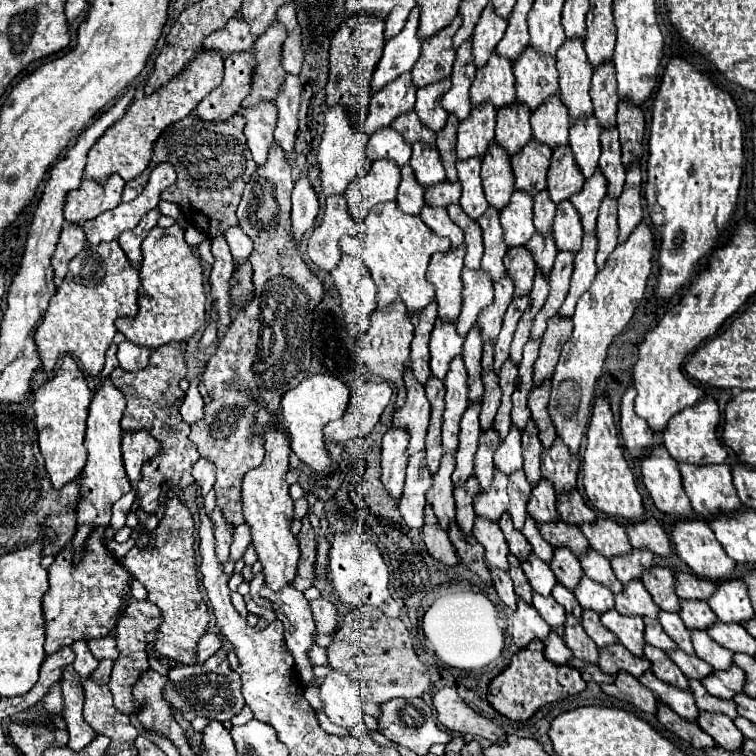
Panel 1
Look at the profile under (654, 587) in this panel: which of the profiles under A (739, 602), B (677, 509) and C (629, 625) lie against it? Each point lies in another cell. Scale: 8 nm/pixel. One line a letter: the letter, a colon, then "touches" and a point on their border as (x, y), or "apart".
A: apart
B: apart
C: apart

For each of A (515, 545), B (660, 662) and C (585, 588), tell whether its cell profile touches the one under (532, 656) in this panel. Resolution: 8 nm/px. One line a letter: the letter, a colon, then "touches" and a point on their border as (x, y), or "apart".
A: apart
B: apart
C: apart

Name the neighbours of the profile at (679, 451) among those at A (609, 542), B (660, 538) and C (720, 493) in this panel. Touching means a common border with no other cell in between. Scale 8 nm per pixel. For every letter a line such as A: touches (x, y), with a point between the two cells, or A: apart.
A: apart
B: apart
C: touches (700, 463)

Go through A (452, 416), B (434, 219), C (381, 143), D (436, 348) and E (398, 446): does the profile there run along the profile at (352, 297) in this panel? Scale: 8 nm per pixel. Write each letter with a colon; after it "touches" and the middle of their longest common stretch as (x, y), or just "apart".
A: apart
B: apart
C: apart
D: apart
E: apart

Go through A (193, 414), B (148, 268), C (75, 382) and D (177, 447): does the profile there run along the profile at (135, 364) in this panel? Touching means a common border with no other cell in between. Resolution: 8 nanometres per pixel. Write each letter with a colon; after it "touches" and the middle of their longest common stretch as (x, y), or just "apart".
A: apart
B: touches (138, 344)
C: apart
D: touches (140, 369)

